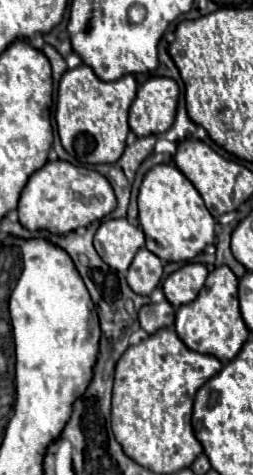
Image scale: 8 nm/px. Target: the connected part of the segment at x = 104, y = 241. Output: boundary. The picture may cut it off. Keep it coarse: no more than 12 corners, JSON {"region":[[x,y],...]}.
{"region":[[107,219],[95,233],[99,257],[127,271],[145,233],[127,219]]}

